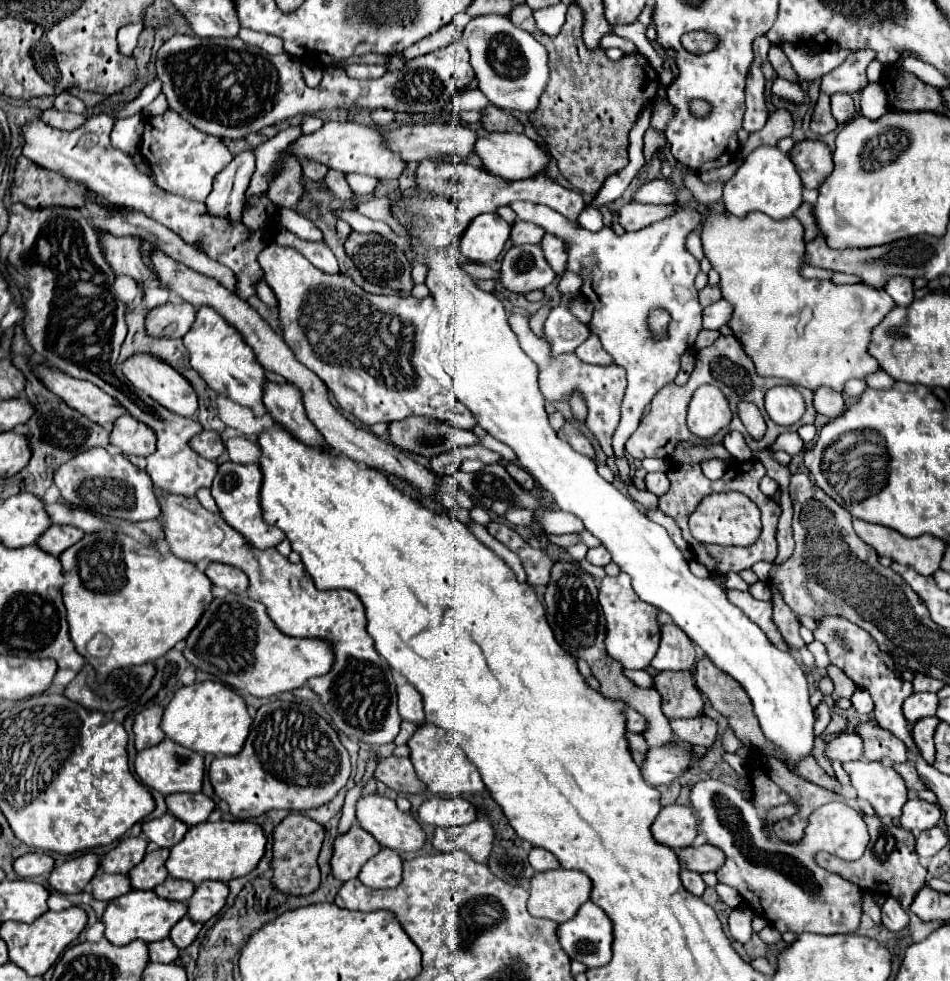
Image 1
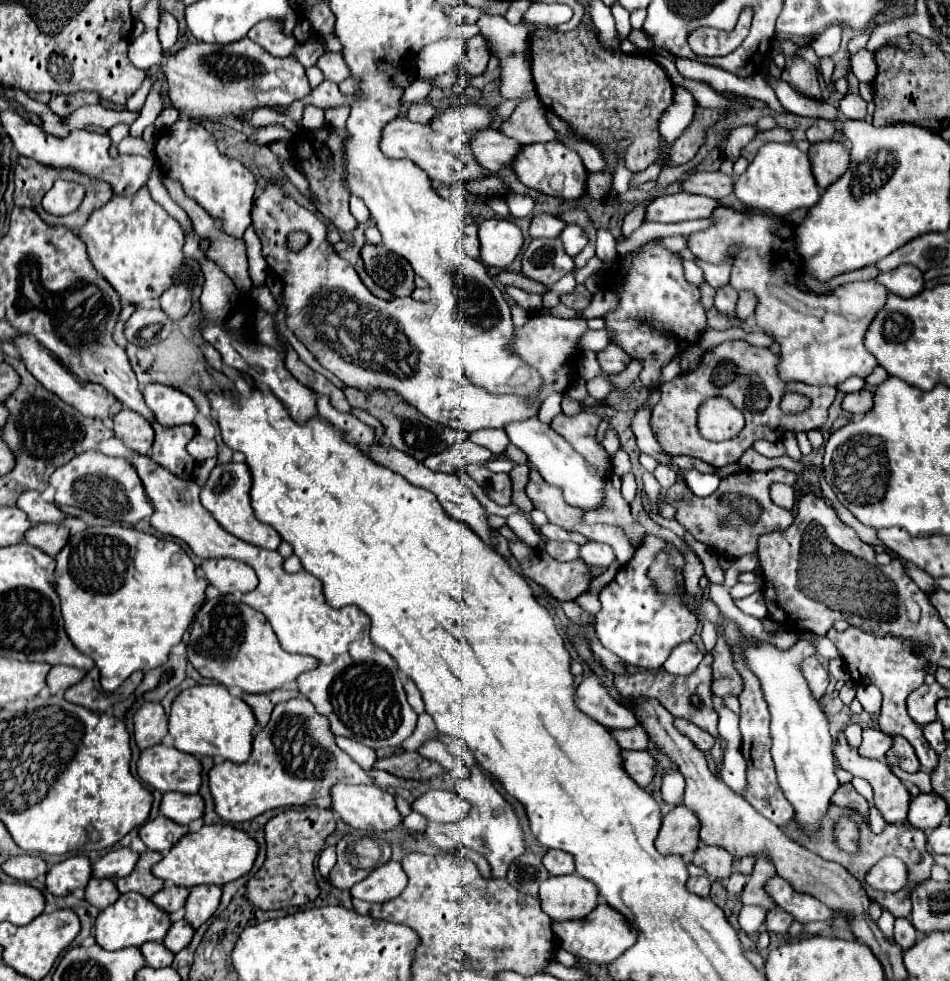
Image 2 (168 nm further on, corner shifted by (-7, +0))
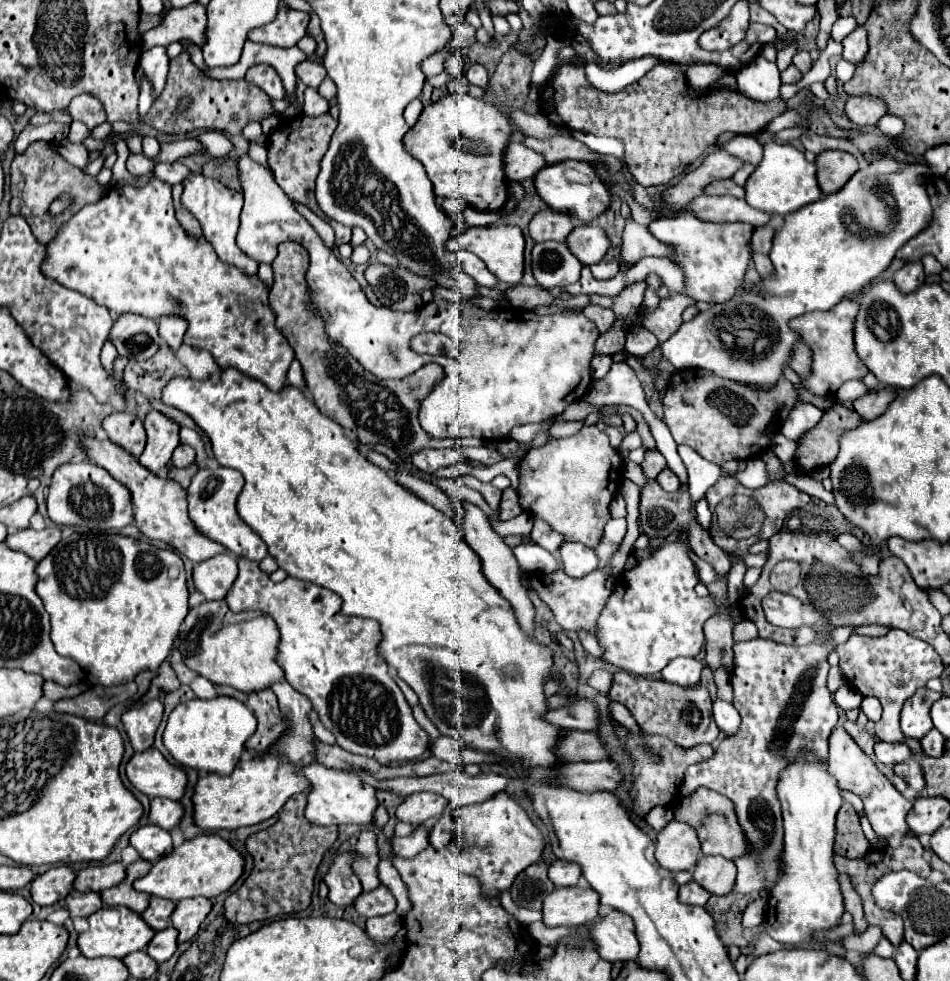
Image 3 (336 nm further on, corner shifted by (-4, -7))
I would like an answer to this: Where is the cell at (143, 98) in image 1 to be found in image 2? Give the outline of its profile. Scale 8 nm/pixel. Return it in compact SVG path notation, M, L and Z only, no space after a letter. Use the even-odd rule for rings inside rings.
M120 123L112 127L108 131L108 135L112 140L112 144L118 144L122 139L128 136L130 125L125 123Z

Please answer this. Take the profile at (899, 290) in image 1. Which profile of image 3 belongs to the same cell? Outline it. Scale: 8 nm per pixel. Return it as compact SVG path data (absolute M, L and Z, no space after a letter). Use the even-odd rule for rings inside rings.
M907 262L901 270L895 272L893 282L895 282L897 290L903 292L903 294L915 292L915 290L925 282L923 264L921 264L921 262Z

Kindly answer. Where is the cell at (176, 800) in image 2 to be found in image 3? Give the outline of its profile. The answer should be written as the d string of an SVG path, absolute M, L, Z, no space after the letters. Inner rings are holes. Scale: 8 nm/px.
M153 798L151 800L151 822L161 826L163 830L173 830L181 818L183 818L185 810L183 810L183 804L181 802L175 802L175 800L167 800L167 798Z

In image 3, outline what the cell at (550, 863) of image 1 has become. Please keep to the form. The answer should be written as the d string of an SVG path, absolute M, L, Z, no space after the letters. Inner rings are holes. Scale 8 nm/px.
M555 860L549 866L549 878L555 886L575 886L581 878L581 868L567 860Z

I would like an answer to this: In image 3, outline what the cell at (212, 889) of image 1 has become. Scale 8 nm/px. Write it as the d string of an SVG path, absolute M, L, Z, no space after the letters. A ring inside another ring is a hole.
M193 898L193 900L181 900L175 906L175 912L171 914L173 928L179 930L179 942L191 940L197 932L205 916L211 912L213 904L205 898Z

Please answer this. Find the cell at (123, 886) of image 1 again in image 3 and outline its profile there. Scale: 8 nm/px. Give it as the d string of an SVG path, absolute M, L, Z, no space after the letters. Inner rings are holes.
M73 890L67 896L67 908L71 912L71 918L75 918L75 916L87 918L93 912L103 908L103 900L101 900L101 894L97 894L97 892L77 892L77 890Z

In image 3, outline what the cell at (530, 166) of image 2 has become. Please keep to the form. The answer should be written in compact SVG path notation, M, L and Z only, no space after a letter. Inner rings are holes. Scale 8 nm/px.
M563 160L561 164L547 164L541 172L537 172L533 182L535 182L537 194L543 198L543 202L549 208L553 208L555 212L565 212L567 216L581 222L593 220L609 206L611 190L599 180L599 176L589 164L577 164L577 160Z

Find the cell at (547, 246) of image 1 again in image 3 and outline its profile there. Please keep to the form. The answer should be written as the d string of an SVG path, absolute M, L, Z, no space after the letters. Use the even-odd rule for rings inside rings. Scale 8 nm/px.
M577 226L565 240L567 248L571 248L573 256L581 260L581 264L591 266L595 262L601 262L609 248L609 238L599 226Z

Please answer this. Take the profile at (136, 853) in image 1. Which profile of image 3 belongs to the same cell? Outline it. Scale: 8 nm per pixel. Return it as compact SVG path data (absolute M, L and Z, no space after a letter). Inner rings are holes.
M113 862L107 866L91 866L77 874L75 890L79 892L101 892L105 888L117 886L125 878L125 866L121 862Z

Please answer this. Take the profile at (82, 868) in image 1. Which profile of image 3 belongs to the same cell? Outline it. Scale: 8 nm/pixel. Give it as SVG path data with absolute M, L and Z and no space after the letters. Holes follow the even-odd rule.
M69 866L51 868L31 882L31 898L41 906L51 906L73 890L73 880L75 872Z

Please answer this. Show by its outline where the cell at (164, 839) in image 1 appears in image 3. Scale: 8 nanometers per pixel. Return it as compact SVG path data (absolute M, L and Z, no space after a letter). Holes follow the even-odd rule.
M155 824L137 828L131 834L131 846L139 852L141 858L145 858L149 862L157 862L159 858L167 856L173 850L171 834Z

